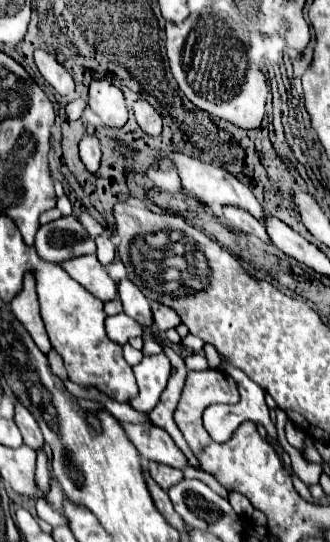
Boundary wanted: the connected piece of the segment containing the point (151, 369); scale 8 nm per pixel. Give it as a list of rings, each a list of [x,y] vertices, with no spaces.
[[[160,353],[160,355],[144,357],[132,369],[136,375],[136,383],[138,383],[138,395],[130,399],[130,405],[132,405],[132,409],[136,409],[140,413],[150,413],[156,407],[156,403],[166,387],[172,365],[170,365],[168,357],[164,353]]]

